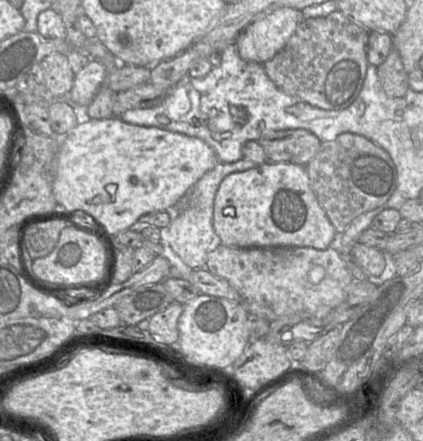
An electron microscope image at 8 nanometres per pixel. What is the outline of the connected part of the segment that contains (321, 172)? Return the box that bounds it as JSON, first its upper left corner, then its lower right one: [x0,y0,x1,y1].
[305,133,397,235]

